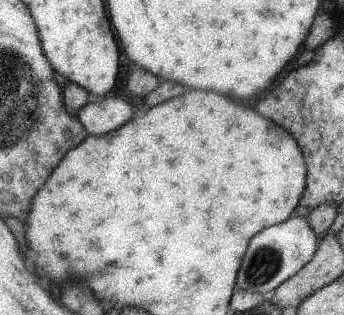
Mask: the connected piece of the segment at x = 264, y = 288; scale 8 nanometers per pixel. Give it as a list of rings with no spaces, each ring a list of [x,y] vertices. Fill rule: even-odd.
[[[299,216],[285,218],[285,221],[259,231],[249,239],[249,245],[245,251],[247,257],[243,255],[241,259],[234,289],[268,296],[282,281],[297,273],[297,270],[309,261],[316,252],[319,238],[314,231],[311,231],[307,219]]]

